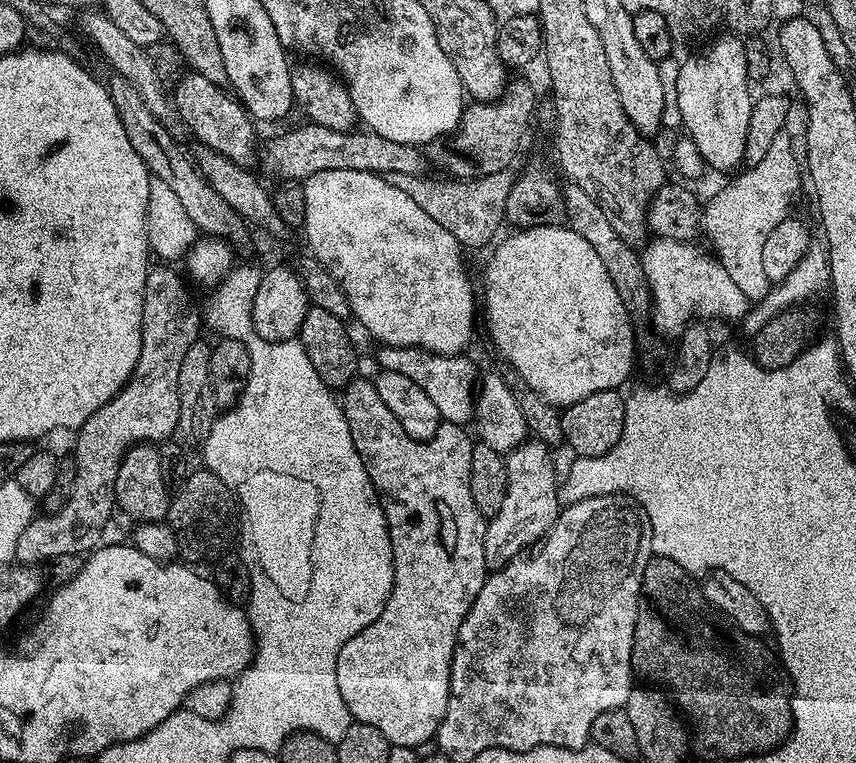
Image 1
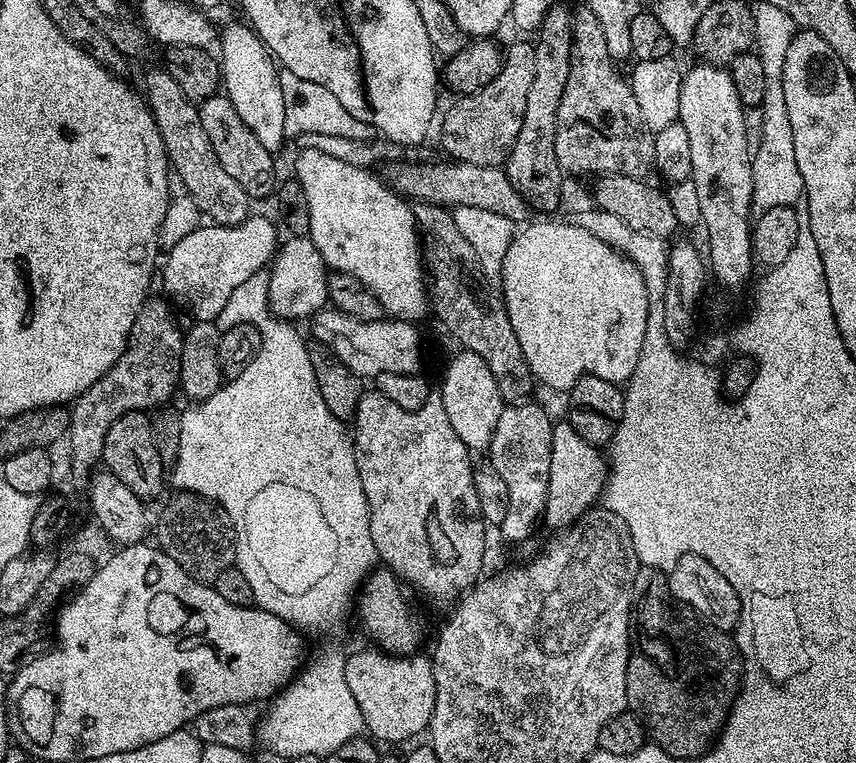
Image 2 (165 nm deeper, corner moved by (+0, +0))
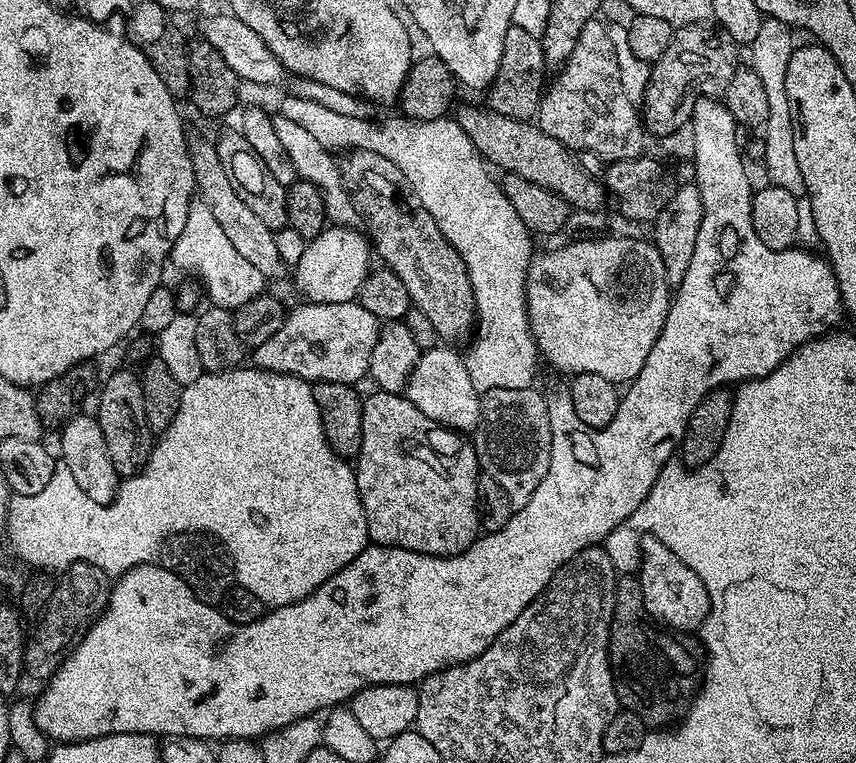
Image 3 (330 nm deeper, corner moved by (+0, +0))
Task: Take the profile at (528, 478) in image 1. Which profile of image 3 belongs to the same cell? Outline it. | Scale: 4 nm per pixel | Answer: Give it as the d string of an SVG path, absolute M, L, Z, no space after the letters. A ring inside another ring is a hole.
M535 387L522 390L502 390L495 388L483 393L480 402L480 427L475 429L474 447L476 461L481 469L495 475L497 482L506 490L506 498L510 498L513 509L526 506L530 502L530 494L538 490L538 482L550 470L550 414L548 413L548 401L545 393L536 392Z

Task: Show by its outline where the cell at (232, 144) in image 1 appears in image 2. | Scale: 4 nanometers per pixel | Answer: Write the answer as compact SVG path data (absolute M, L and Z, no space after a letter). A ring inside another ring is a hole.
M217 94L199 101L198 107L202 118L202 130L206 130L206 138L210 138L210 146L214 146L214 154L218 154L218 162L222 162L222 170L226 170L226 174L230 174L230 178L234 178L234 182L242 186L242 190L249 198L271 197L278 184L276 168L272 165L273 153L268 152L266 146L262 146L258 138L254 138L254 130L250 130L250 126L246 126L246 122L238 118L238 110L234 110L234 102L230 102L230 98L226 95Z

